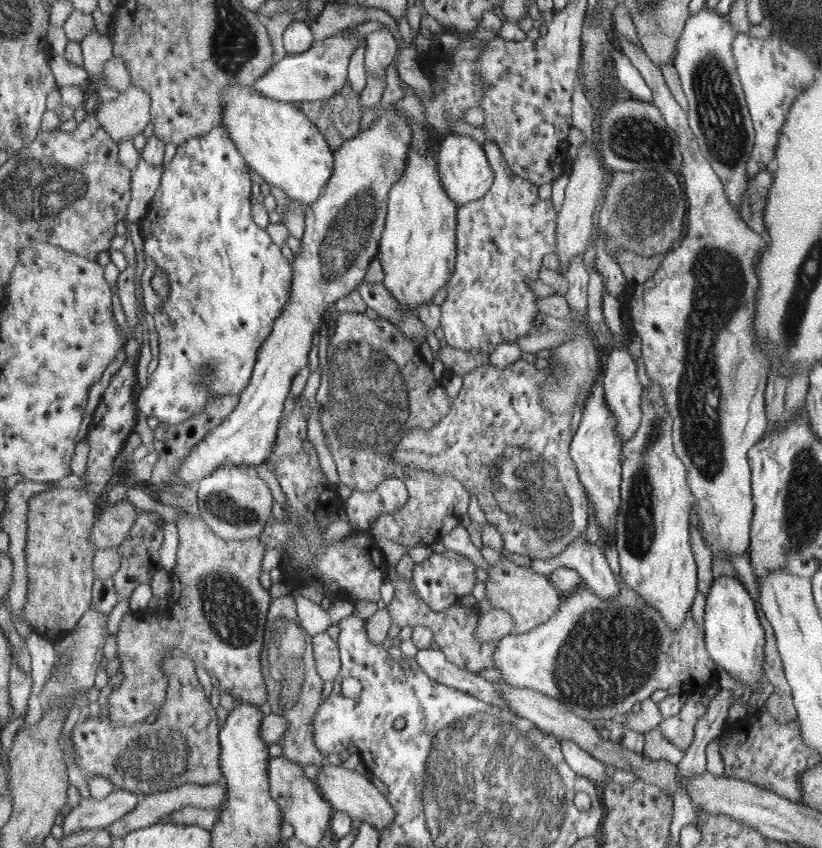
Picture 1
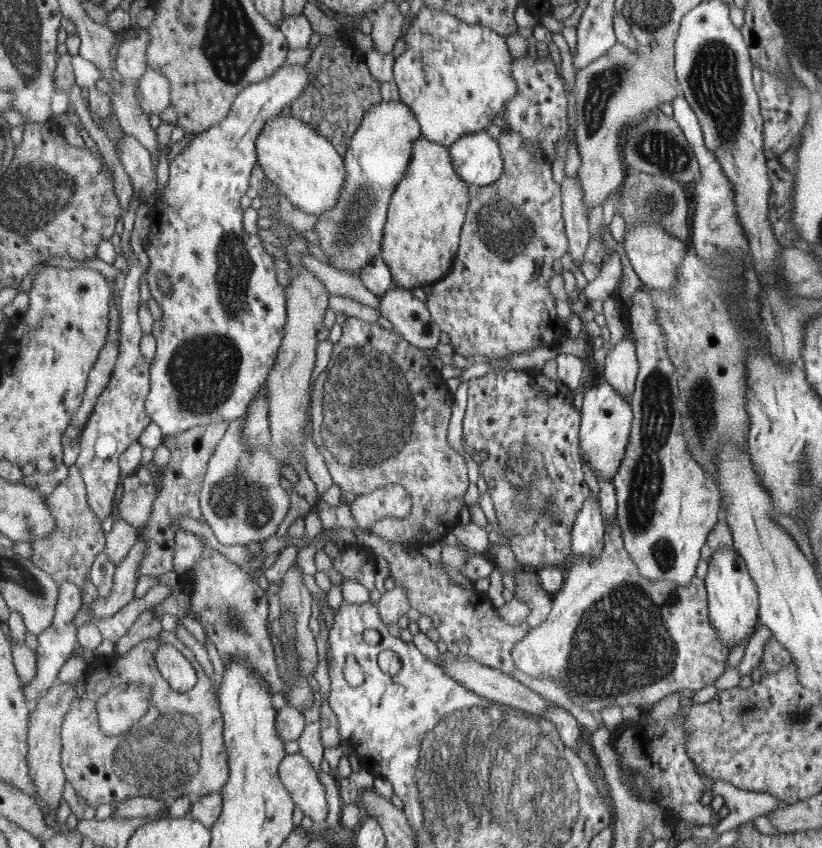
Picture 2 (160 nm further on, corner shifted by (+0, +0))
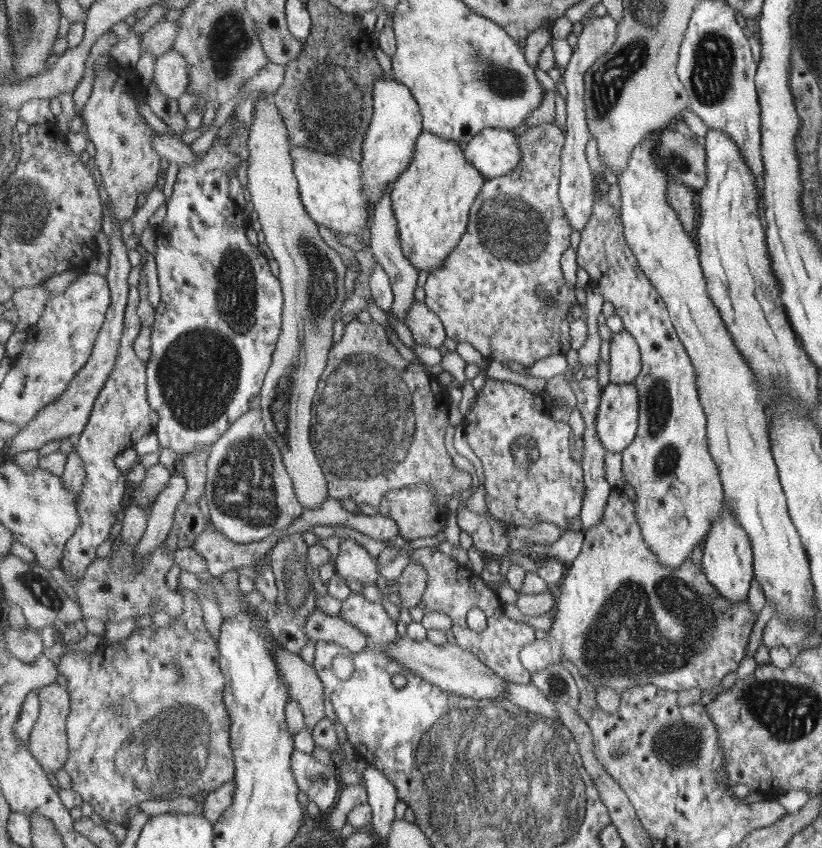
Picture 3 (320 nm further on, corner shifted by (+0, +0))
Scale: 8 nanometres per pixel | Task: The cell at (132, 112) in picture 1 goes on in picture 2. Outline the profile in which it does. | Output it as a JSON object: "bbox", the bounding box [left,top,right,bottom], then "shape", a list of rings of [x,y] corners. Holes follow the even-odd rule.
{"bbox":[139,68,171,114],"shape":[[[147,68],[139,78],[142,100],[139,100],[144,114],[160,114],[171,106],[171,86],[169,78],[158,70]]]}

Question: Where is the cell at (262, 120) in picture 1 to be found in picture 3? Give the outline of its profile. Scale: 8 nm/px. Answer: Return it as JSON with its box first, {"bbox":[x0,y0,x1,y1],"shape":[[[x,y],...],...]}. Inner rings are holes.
{"bbox":[291,146,372,234],"shape":[[[301,146],[291,147],[291,157],[295,161],[295,175],[303,204],[317,225],[342,234],[355,234],[367,225],[372,208],[369,208],[369,200],[364,194],[360,163],[346,156],[330,155]]]}

